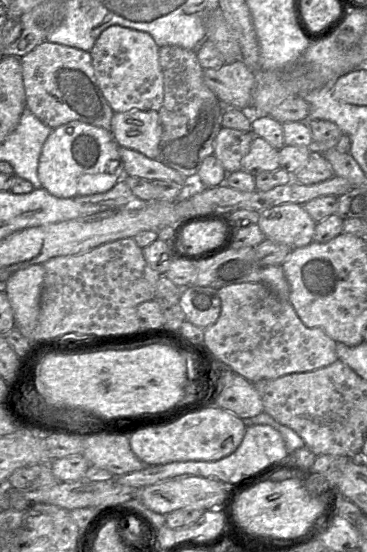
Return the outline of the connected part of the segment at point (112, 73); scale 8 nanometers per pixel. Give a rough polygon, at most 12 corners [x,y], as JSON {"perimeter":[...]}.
{"perimeter":[[113,25],[90,51],[114,113],[159,111],[159,46]]}

